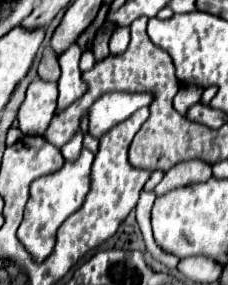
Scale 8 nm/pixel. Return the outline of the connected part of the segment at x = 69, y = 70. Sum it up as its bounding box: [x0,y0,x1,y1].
[58,44,86,108]

